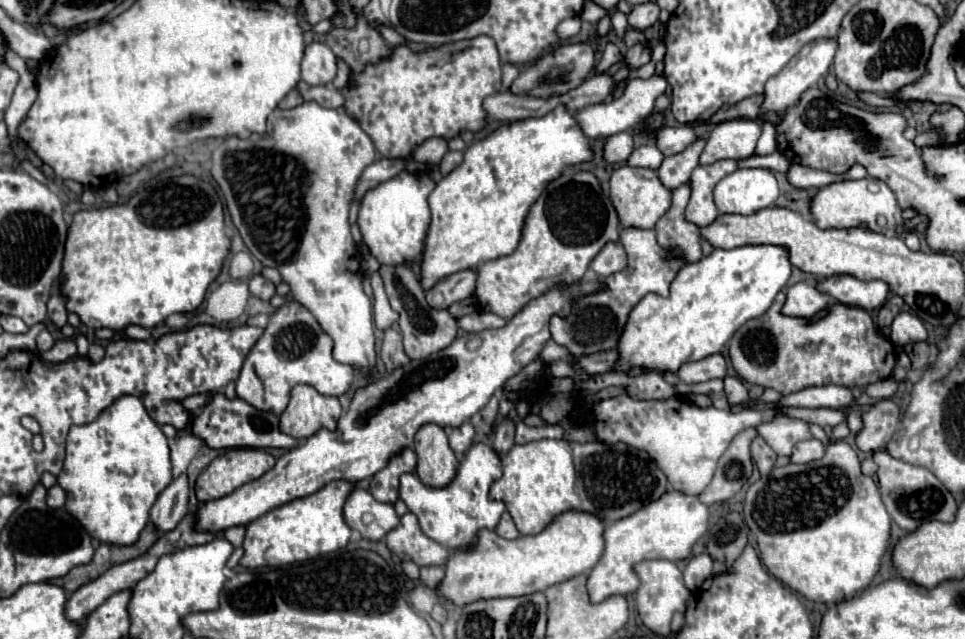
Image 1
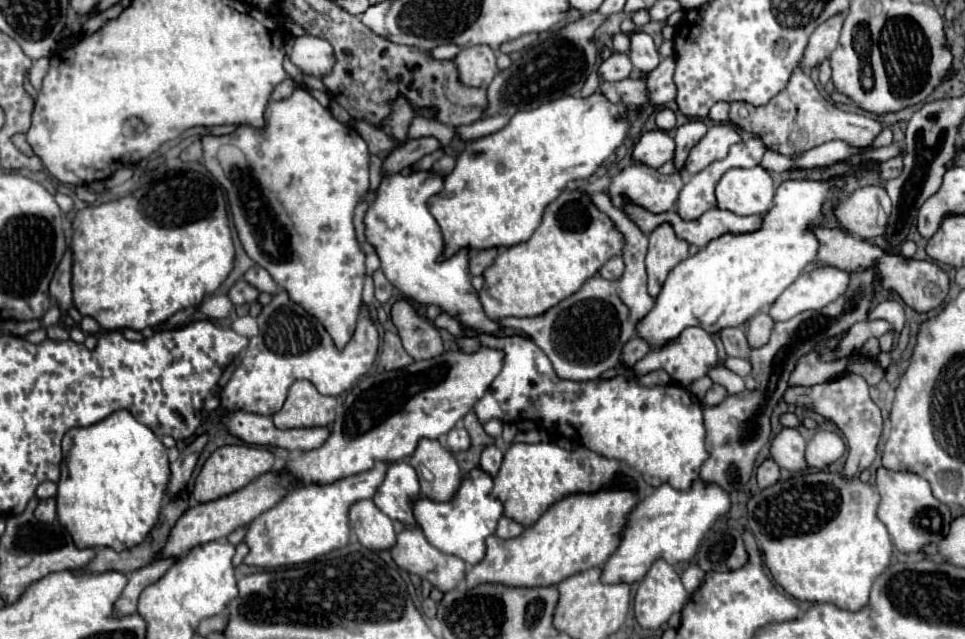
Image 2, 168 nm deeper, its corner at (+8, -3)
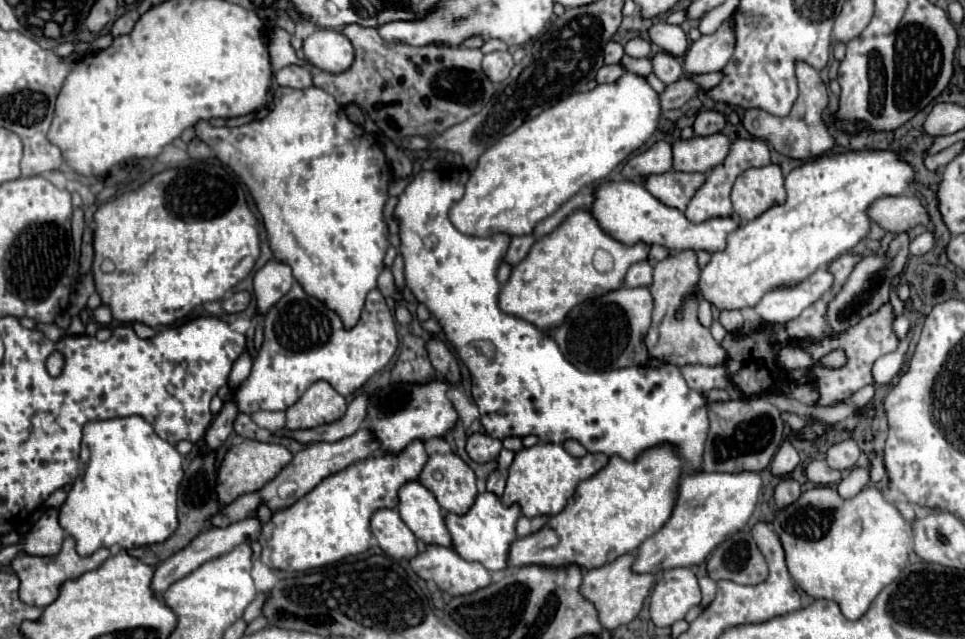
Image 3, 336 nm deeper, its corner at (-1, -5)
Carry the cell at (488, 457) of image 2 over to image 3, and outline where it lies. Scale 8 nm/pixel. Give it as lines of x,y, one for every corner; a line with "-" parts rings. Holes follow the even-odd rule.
495,469
495,471
487,477
487,489
493,491
493,493
497,493
497,495
503,495
503,489
505,489
505,475
503,475
499,469

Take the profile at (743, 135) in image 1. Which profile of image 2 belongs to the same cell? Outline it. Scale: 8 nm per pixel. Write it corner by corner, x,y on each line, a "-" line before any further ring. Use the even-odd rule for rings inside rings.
714,125
708,129
708,133
692,147
688,153
688,159
684,163
684,169
688,173
698,173
704,167
708,167
712,161
720,161
728,155
728,147
734,143
740,143
740,135
734,127
728,125

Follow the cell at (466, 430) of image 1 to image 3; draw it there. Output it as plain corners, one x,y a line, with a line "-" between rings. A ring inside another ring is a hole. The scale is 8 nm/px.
473,433
467,439
467,455
477,463
497,459
501,447
503,445
501,445
499,439
493,439
493,437
485,435
485,433

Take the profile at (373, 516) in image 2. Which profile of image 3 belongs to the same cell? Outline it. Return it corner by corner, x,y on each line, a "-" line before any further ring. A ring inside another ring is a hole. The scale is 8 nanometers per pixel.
377,509
373,513
371,535
393,559
411,559
417,555
417,539
395,509

